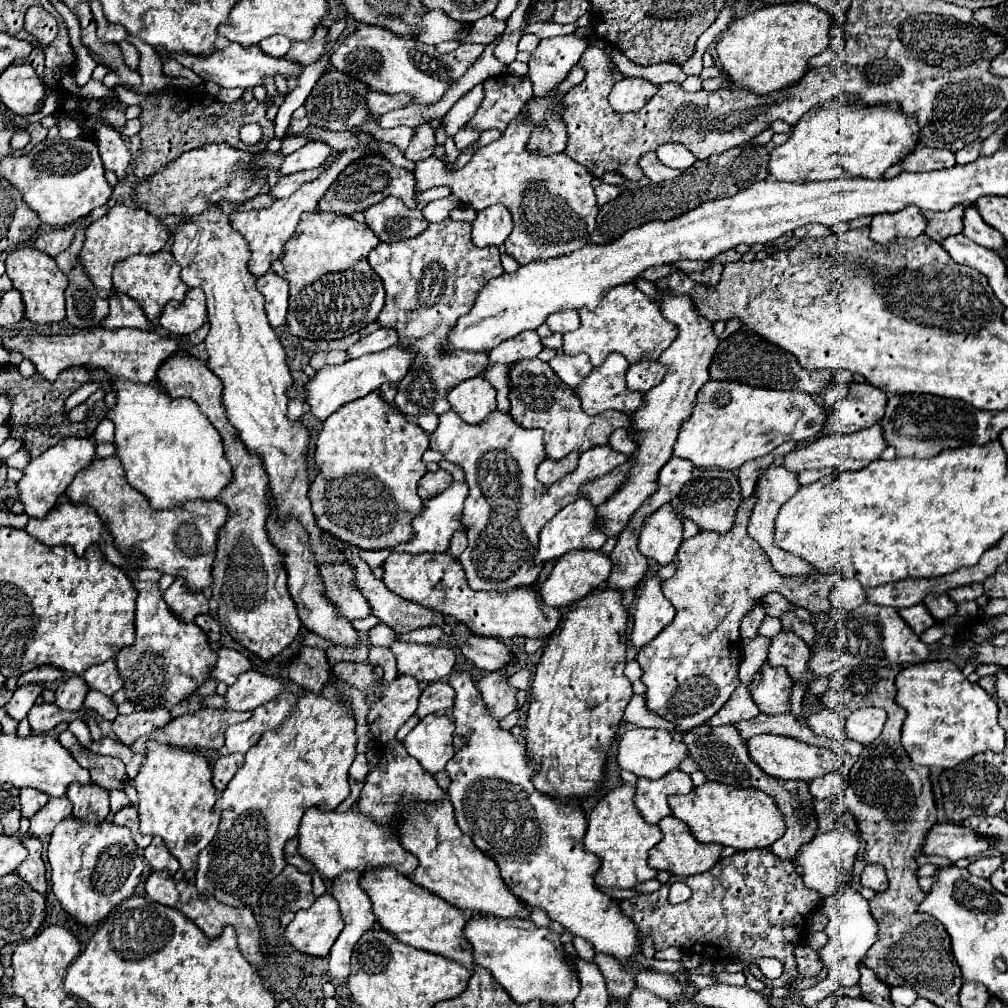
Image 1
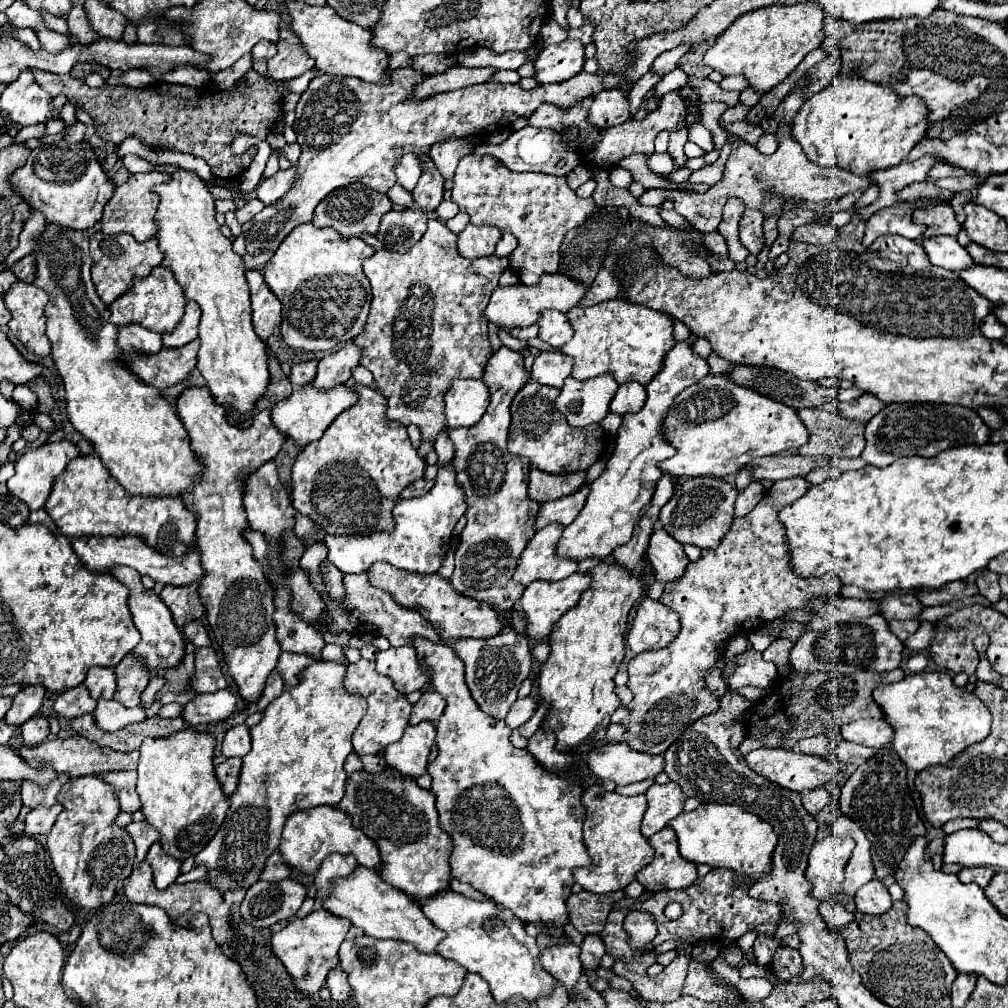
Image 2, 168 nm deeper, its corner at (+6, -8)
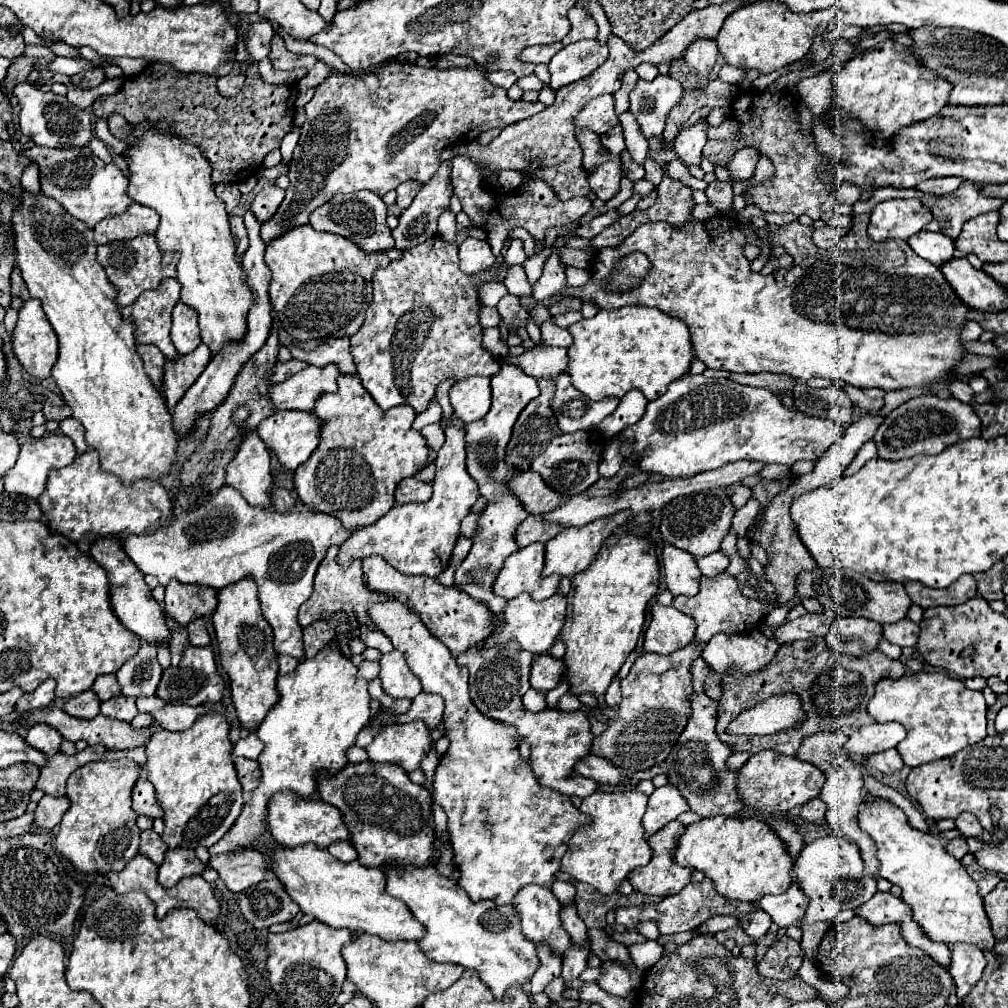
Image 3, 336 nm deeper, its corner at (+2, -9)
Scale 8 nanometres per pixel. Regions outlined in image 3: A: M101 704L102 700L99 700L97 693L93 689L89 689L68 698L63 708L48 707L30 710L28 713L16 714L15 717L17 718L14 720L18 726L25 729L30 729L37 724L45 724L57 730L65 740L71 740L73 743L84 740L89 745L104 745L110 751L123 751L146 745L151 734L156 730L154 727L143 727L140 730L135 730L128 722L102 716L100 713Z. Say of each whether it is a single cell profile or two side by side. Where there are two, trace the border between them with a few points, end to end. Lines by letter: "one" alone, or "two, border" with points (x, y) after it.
A: two, border (61, 708), (67, 713), (82, 719), (90, 719), (99, 714)

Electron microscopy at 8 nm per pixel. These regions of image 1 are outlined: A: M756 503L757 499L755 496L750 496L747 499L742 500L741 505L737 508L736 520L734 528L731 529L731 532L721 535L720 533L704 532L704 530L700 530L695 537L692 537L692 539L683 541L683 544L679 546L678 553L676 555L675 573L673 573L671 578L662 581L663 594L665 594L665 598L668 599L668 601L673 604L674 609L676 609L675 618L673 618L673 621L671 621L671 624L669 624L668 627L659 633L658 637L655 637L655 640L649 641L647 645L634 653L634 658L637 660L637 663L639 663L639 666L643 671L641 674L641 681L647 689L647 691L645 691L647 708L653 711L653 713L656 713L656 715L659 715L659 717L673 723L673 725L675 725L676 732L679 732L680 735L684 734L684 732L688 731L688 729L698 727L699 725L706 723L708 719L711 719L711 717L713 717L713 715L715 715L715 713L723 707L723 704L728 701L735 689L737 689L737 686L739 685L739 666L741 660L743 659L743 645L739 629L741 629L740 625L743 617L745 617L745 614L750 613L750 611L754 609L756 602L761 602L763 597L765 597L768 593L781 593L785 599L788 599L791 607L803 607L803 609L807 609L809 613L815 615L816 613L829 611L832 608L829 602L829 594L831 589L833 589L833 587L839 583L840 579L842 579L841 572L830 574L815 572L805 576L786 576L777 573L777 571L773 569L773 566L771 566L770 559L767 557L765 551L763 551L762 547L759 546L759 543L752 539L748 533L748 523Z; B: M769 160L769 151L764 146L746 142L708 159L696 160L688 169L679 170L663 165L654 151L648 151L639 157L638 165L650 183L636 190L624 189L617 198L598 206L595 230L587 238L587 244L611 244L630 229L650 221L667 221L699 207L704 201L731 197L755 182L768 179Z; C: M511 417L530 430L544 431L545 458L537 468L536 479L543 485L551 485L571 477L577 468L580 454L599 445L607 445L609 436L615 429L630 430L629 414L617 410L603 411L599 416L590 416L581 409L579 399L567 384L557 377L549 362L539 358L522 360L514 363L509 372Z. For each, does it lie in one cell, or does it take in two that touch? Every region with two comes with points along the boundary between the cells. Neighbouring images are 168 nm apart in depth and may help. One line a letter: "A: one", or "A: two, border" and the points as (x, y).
A: one
B: two, border (682, 170), (675, 178), (650, 183)
C: two, border (579, 454), (576, 451), (571, 451), (556, 460), (545, 457)

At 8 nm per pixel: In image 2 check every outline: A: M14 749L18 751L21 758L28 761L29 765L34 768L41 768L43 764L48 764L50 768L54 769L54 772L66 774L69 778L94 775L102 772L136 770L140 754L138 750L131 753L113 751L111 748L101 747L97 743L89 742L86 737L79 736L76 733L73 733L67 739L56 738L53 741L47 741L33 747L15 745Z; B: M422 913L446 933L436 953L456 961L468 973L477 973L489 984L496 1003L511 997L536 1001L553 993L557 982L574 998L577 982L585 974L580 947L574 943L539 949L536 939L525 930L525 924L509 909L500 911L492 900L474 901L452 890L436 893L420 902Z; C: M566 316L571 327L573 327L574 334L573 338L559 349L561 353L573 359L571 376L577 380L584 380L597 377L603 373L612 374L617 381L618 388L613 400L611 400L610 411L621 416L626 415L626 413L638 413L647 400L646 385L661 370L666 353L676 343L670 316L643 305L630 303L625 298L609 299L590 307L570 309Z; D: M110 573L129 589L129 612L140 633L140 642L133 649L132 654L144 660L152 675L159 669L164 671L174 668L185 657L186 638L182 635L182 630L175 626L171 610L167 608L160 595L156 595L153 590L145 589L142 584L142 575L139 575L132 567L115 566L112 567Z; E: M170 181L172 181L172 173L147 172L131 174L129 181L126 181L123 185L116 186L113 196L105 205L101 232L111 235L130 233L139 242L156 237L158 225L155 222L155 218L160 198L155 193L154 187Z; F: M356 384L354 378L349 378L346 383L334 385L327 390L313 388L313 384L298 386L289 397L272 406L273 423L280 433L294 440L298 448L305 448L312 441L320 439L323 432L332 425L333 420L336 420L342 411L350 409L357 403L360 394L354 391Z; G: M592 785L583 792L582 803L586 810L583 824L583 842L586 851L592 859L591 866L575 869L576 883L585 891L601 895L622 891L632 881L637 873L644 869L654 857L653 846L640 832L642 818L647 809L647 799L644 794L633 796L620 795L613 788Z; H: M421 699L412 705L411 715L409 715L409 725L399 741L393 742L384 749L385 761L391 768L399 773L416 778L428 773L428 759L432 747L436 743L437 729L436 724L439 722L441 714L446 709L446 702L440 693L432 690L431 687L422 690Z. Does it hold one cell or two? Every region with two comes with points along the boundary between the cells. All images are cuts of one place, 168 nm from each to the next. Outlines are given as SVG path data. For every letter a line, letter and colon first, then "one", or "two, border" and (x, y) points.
A: one
B: two, border (540, 950), (540, 964), (557, 981)
C: two, border (618, 384), (637, 380), (645, 386)
D: one
E: one
F: one
G: one
H: two, border (409, 724), (417, 724), (422, 720), (430, 720), (435, 724)

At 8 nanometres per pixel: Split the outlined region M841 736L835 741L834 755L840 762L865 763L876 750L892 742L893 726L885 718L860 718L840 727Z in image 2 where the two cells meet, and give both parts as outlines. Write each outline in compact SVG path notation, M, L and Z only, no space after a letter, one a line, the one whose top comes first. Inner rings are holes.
M860 718L840 727L842 739L877 750L892 742L893 726L885 718Z
M839 737L837 740L839 743L837 743L837 741L834 743L834 755L840 762L844 761L845 763L854 763L859 766L876 753L874 748L844 741L842 737Z

